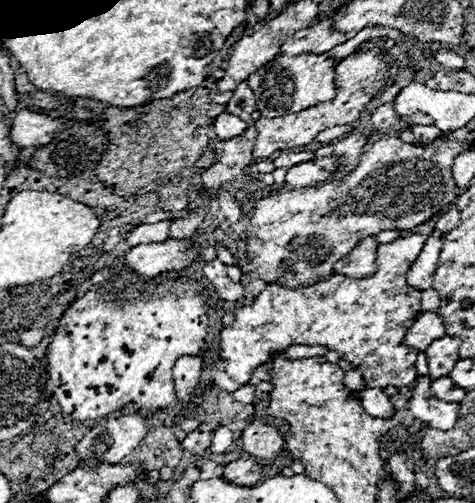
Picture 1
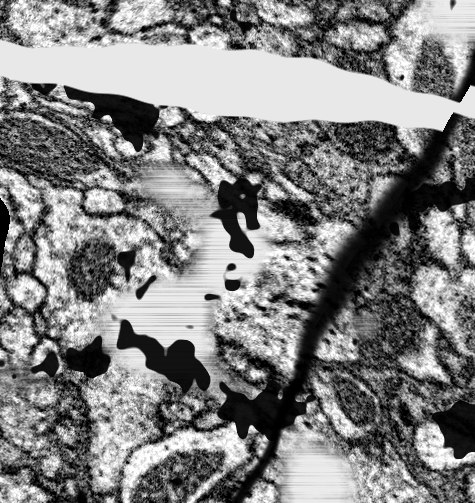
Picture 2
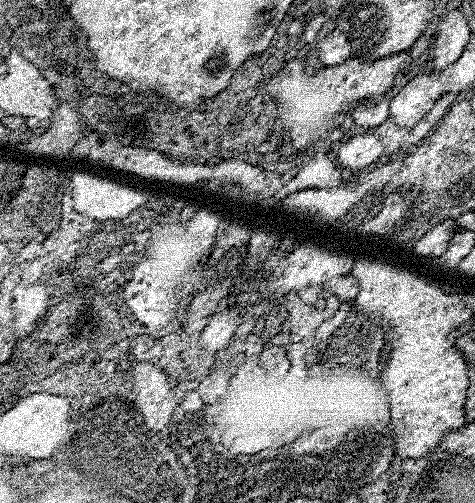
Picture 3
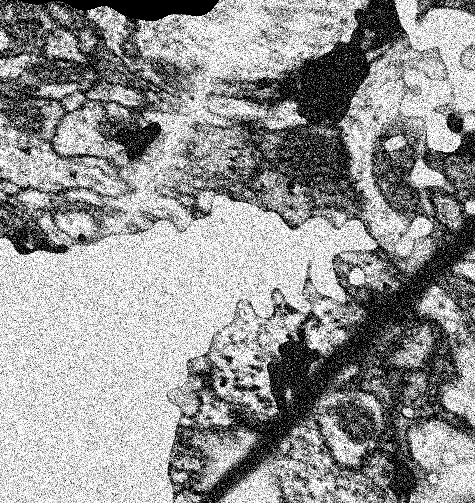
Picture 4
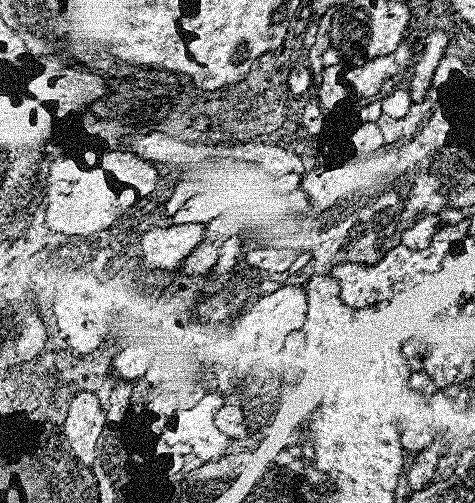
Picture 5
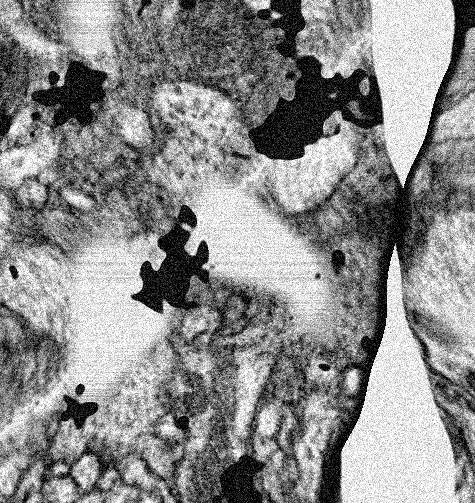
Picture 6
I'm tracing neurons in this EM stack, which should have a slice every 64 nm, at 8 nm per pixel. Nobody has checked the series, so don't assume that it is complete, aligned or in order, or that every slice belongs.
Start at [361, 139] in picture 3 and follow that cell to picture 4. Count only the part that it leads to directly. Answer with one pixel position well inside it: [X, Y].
[77, 225]

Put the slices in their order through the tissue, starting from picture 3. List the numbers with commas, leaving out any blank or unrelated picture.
3, 5, 6, 1, 2, 4

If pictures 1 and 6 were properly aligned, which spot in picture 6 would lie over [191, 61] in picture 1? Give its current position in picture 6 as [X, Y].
[465, 372]

